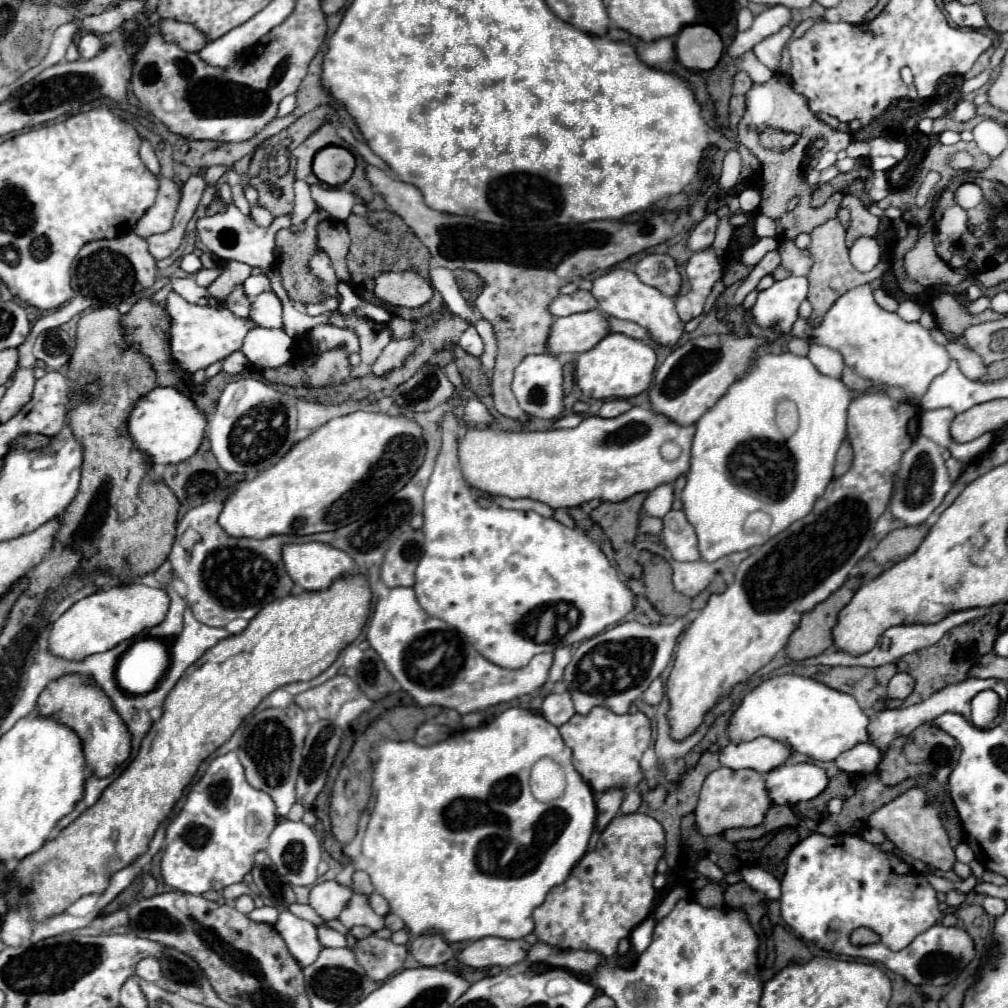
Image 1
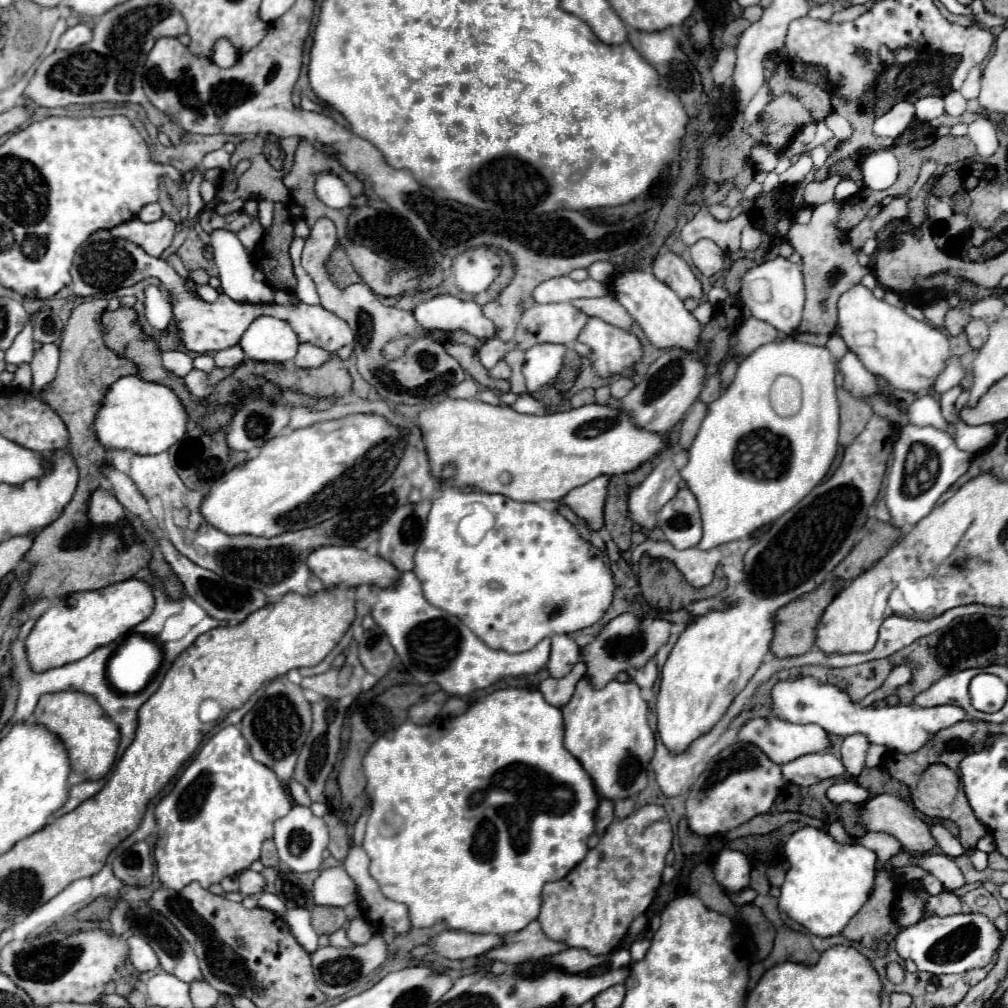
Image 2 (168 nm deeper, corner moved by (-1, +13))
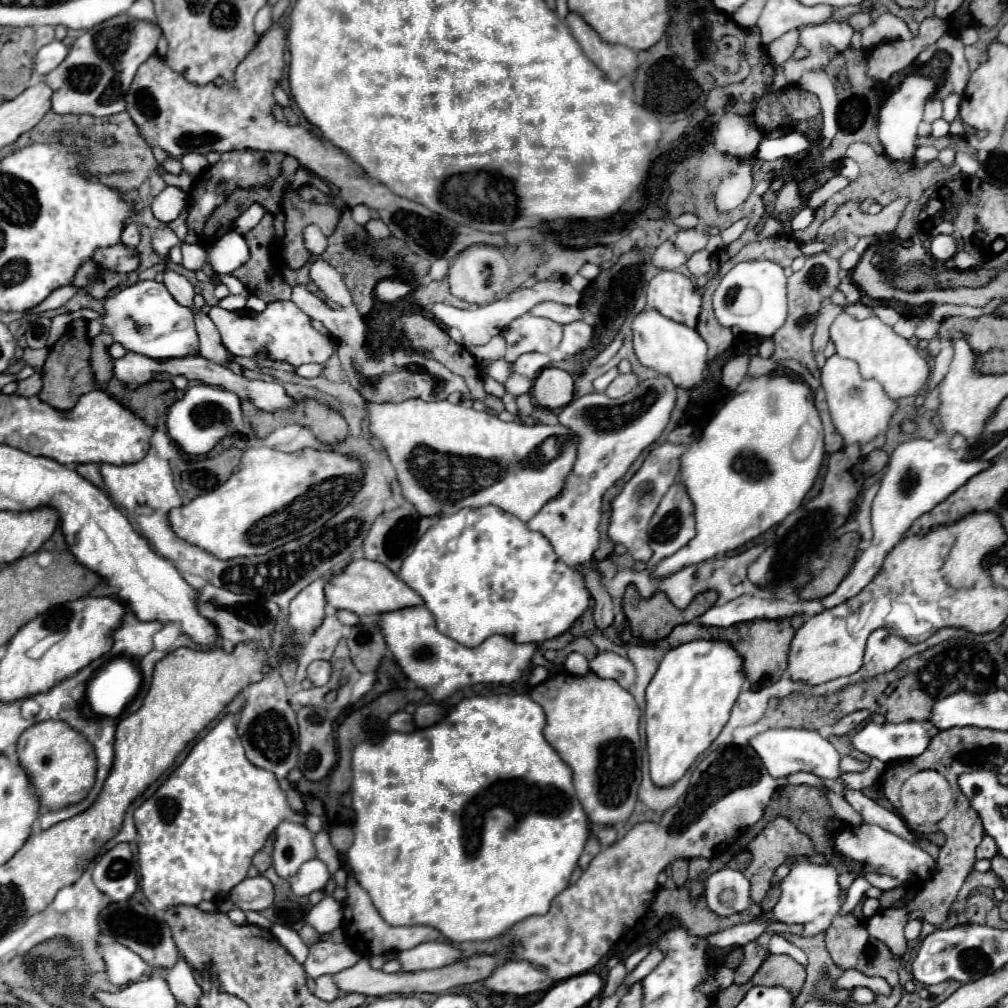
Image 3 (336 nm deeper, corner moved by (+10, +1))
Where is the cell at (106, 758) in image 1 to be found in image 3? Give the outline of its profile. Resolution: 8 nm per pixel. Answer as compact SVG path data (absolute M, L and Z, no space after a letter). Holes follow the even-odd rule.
M40 721L28 727L18 739L18 759L30 775L40 803L48 809L62 809L82 801L96 781L94 747L84 733L70 727L66 721Z

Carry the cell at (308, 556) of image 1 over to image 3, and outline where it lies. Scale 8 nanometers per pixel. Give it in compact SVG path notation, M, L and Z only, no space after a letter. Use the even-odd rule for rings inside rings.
M354 559L350 561L342 573L332 575L324 587L326 601L336 609L348 609L360 617L364 615L380 615L392 609L402 609L408 605L422 605L420 595L412 591L408 585L404 585L402 579L398 579L390 569L384 569L378 561L368 559Z

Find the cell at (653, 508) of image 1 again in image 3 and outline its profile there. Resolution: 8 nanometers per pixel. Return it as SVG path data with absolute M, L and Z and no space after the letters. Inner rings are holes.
M662 443L654 447L644 459L642 467L636 471L636 475L624 485L622 493L612 501L608 535L614 543L622 543L636 561L648 561L652 557L652 549L648 547L648 533L646 533L648 521L652 519L652 513L656 511L656 505L662 501L664 493L670 489L670 485L678 477L678 457L680 453L684 453L684 449L688 447L672 445L672 443Z

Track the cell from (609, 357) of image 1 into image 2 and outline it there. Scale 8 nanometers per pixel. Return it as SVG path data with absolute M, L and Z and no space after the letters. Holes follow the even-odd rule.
M599 317L587 319L577 341L583 341L593 349L593 367L601 377L633 367L643 353L641 341L635 335L607 325L605 321L599 321Z

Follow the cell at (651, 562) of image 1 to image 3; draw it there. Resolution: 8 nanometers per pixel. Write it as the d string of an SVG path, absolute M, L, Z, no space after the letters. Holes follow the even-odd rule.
M628 585L626 593L624 593L624 613L630 621L630 629L636 637L640 637L644 641L658 641L658 639L664 639L676 625L690 623L696 617L700 617L700 613L708 611L716 603L716 599L718 599L718 595L714 591L704 591L704 593L696 595L694 601L686 609L678 609L678 607L674 607L674 603L664 593L654 593L650 599L644 599L638 595L634 585Z

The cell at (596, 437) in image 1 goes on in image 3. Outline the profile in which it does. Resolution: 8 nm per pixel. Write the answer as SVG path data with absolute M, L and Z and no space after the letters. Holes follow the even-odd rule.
M404 401L400 405L368 405L370 431L380 439L386 449L402 485L402 495L428 517L444 513L452 515L462 507L484 507L496 505L522 521L530 521L550 499L558 497L564 489L566 477L574 467L578 435L564 425L520 425L516 421L500 421L492 413L480 413L476 409L466 409L462 405L452 405L448 401L426 403L426 401ZM552 437L558 453L554 459L546 459L540 453L540 445Z

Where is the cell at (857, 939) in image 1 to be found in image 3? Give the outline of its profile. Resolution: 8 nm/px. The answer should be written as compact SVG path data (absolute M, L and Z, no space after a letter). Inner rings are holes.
M848 913L848 915L836 917L836 921L828 927L826 947L828 947L834 963L842 969L858 969L864 975L884 977L890 983L890 987L896 987L900 981L898 981L898 965L894 961L894 955L882 941L876 941L874 937L870 937L864 925L866 925L864 921L860 921Z

